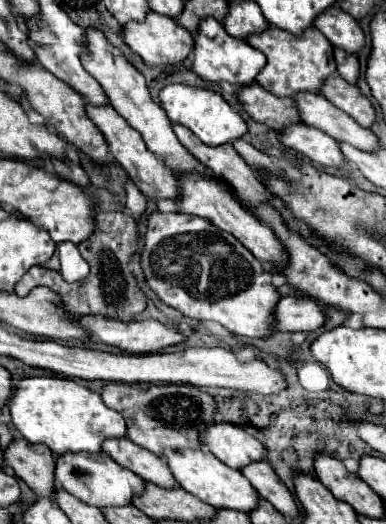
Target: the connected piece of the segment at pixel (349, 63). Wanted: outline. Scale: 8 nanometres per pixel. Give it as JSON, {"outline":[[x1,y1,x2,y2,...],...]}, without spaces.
{"outline":[[334,48,334,60,336,60,338,74,340,74,346,82,356,84,358,74,360,74,360,64,358,64,358,58,356,58,354,54,344,52,342,48]]}

